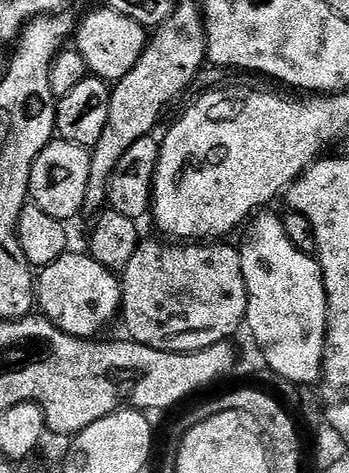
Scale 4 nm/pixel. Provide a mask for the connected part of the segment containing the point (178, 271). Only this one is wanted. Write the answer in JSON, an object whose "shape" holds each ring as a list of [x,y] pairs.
{"shape":[[[141,239],[138,250],[134,250],[134,258],[126,265],[120,280],[120,311],[127,339],[138,342],[142,346],[150,346],[163,352],[200,352],[203,348],[214,346],[218,342],[232,338],[245,323],[248,315],[248,291],[246,278],[242,278],[242,258],[239,247],[228,245],[228,242],[165,242],[160,240]]]}

